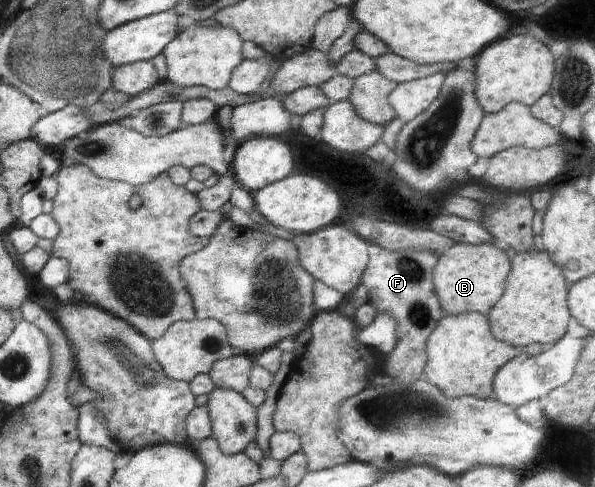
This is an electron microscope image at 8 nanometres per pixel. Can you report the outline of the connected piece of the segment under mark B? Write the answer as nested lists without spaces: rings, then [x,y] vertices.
[[[494,239],[479,244],[453,243],[446,248],[434,268],[434,289],[440,304],[448,314],[460,312],[489,312],[501,298],[511,272],[511,261],[505,247],[499,246]]]

